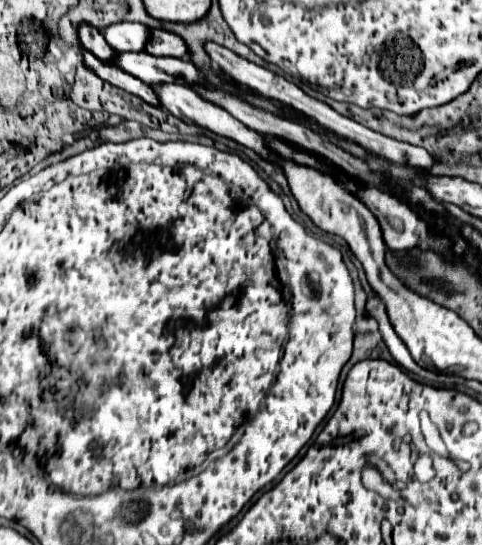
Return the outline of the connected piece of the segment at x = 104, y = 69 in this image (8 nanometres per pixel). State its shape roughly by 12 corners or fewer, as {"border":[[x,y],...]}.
{"border":[[82,49],[84,65],[100,79],[138,95],[150,105],[156,101],[150,85],[130,73],[102,63]]}

